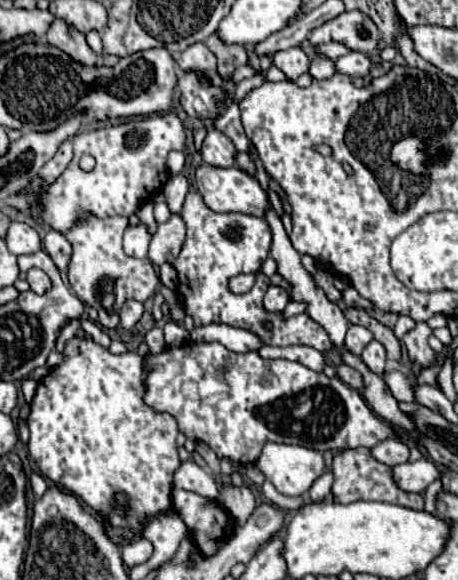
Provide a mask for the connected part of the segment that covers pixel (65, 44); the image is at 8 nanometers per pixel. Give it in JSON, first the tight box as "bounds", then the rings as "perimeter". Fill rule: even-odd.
{"bounds":[47,20,97,66],"perimeter":[[[55,20],[47,32],[47,44],[63,50],[65,54],[69,54],[75,62],[83,64],[83,66],[95,66],[97,64],[97,54],[87,46],[85,42],[85,34],[73,30],[71,26],[67,26],[63,20]]]}

